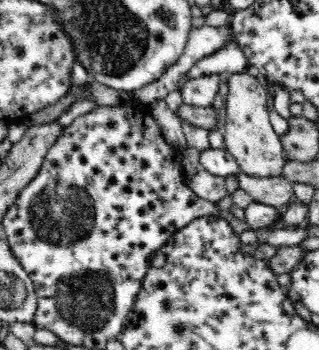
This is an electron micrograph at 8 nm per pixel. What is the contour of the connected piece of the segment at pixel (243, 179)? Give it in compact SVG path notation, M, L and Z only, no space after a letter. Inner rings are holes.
M240 171L237 174L239 188L245 190L256 202L268 204L283 210L295 194L292 183L282 175L275 177L252 177Z

